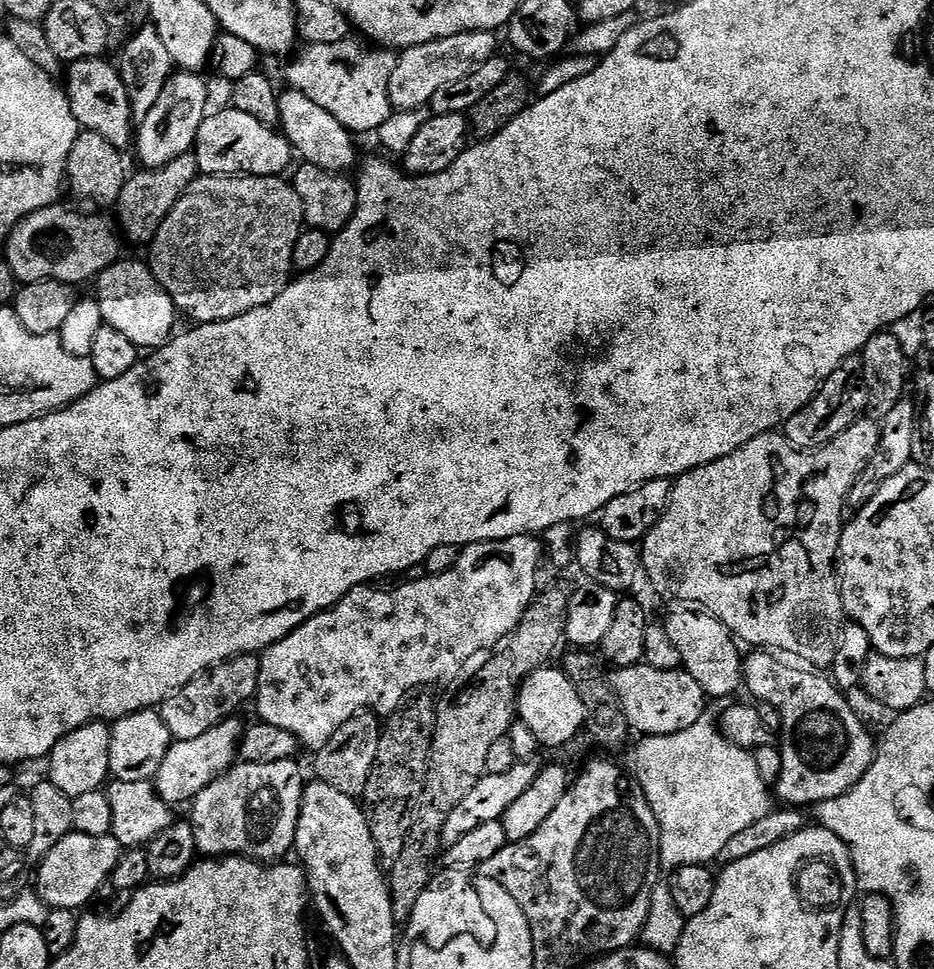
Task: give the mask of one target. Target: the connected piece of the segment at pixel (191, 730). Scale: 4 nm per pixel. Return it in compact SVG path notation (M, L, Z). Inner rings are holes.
M249 654L235 656L224 664L218 664L198 678L191 680L186 687L159 705L160 717L166 722L173 741L202 738L206 730L218 726L224 720L235 717L236 711L244 703L251 701L258 690L260 656Z

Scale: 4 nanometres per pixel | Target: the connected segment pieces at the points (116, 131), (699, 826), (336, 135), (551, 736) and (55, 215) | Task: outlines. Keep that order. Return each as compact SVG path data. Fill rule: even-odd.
M107 59L74 60L67 65L68 84L66 95L68 105L76 121L85 132L102 134L110 146L121 150L127 149L134 140L134 117L128 91L124 79L119 76L117 69L107 64Z
M701 718L697 724L681 732L669 736L646 736L639 742L636 780L640 783L639 791L660 824L660 862L665 869L711 865L734 834L742 834L742 830L754 826L758 818L766 818L773 811L770 788L758 774L753 753L725 740L715 723L707 724L707 719Z
M289 90L280 96L280 122L283 136L292 145L295 155L303 163L312 164L315 168L320 168L323 172L335 172L337 174L348 174L356 164L356 144L353 133L334 118L322 106L318 106L306 94Z
M545 666L539 668L538 670L534 670L528 675L525 680L520 682L520 687L516 694L516 711L518 713L519 723L524 723L523 726L527 731L532 732L534 734L534 738L536 739L537 745L543 746L544 744L548 748L560 748L563 744L568 744L572 739L575 738L579 732L582 732L582 729L585 727L586 721L584 718L584 707L582 706L582 698L578 698L578 690L574 690L574 682L570 682L570 678L567 674L564 673L563 667L556 666L556 668L552 668L553 666Z
M60 207L43 208L30 214L8 235L6 264L12 269L21 285L37 284L43 280L57 280L63 284L80 286L83 280L91 281L99 277L101 272L121 259L121 241L111 219L103 220L100 217L103 215L100 214L79 216L68 208Z

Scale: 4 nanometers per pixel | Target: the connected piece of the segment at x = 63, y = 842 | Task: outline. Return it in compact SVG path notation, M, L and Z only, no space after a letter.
M71 831L63 836L48 855L39 861L40 873L35 873L34 884L40 887L40 896L48 903L49 909L70 908L80 910L83 904L96 900L101 886L108 876L118 867L122 847L111 834L91 836L78 831Z

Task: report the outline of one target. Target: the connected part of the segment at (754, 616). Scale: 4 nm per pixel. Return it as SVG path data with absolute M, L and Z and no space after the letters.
M868 419L856 420L846 431L838 434L838 438L811 450L796 448L779 431L764 432L758 438L743 444L738 450L726 454L726 458L718 458L706 466L698 466L682 476L675 477L671 485L672 496L668 499L668 509L660 515L660 521L644 535L642 541L642 568L646 576L652 579L657 594L669 596L672 600L681 600L684 603L681 605L695 606L709 616L717 616L732 631L737 641L745 645L753 644L751 646L753 649L775 650L777 653L789 652L790 655L805 660L800 662L813 669L831 669L832 653L836 650L836 638L842 627L844 610L838 579L838 553L842 525L846 520L844 512L846 513L848 492L852 488L852 483L859 478L860 472L870 462L870 458L874 458L874 450L878 450L880 441L879 423L875 419L873 421Z

